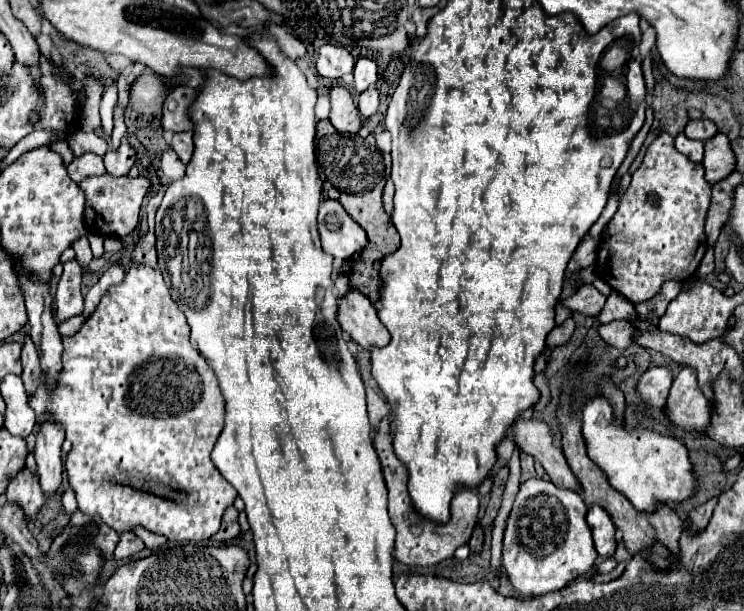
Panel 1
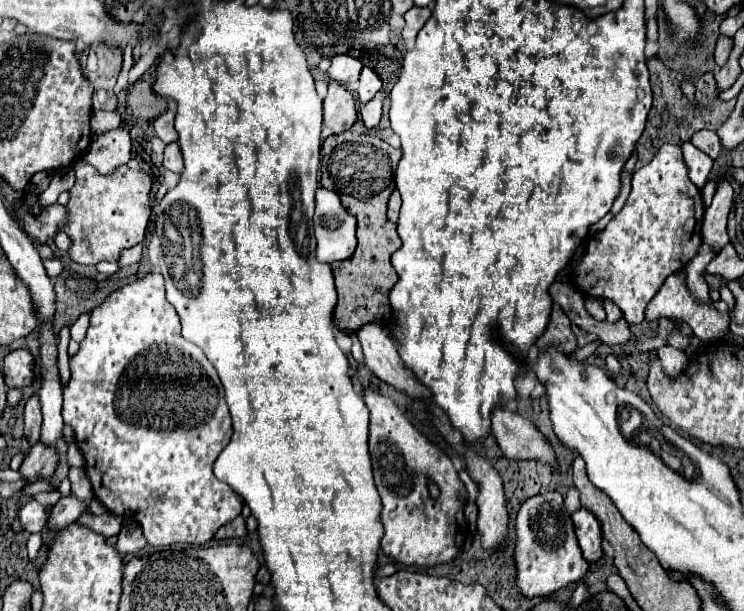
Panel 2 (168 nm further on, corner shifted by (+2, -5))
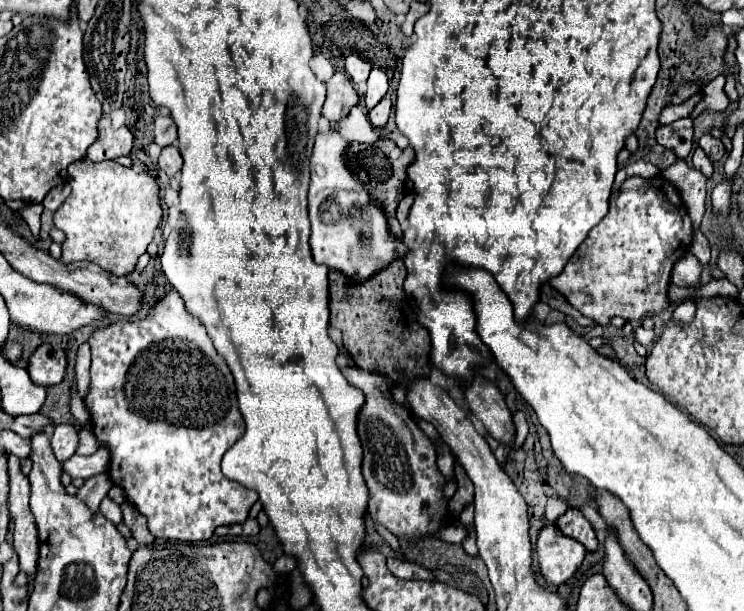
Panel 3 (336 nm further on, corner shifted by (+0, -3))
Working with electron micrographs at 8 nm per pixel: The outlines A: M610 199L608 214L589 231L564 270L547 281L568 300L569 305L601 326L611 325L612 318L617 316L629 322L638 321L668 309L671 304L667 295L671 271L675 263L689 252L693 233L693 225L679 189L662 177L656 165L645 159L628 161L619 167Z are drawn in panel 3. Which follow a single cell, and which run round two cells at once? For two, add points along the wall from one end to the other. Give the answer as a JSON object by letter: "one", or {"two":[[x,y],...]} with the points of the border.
{"A":{"two":[[660,174],[652,178],[628,176],[611,199]]}}

